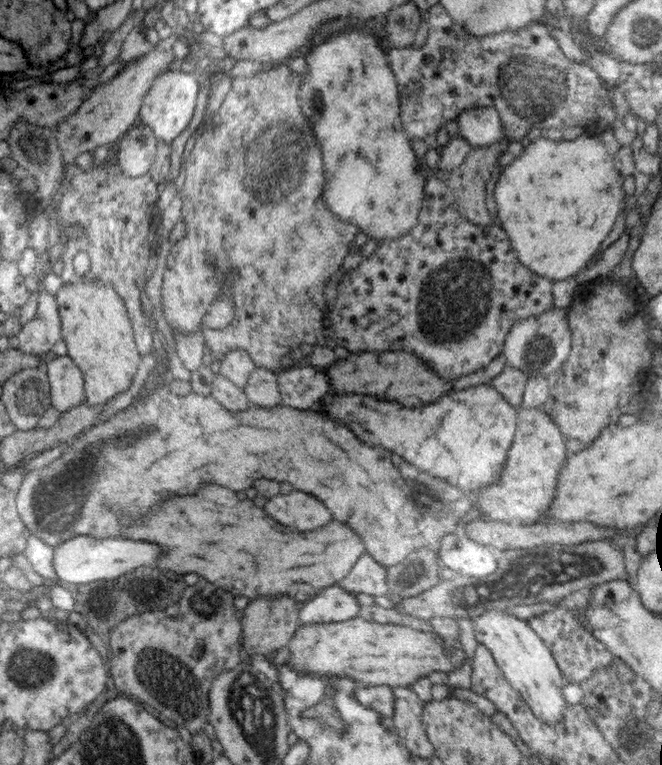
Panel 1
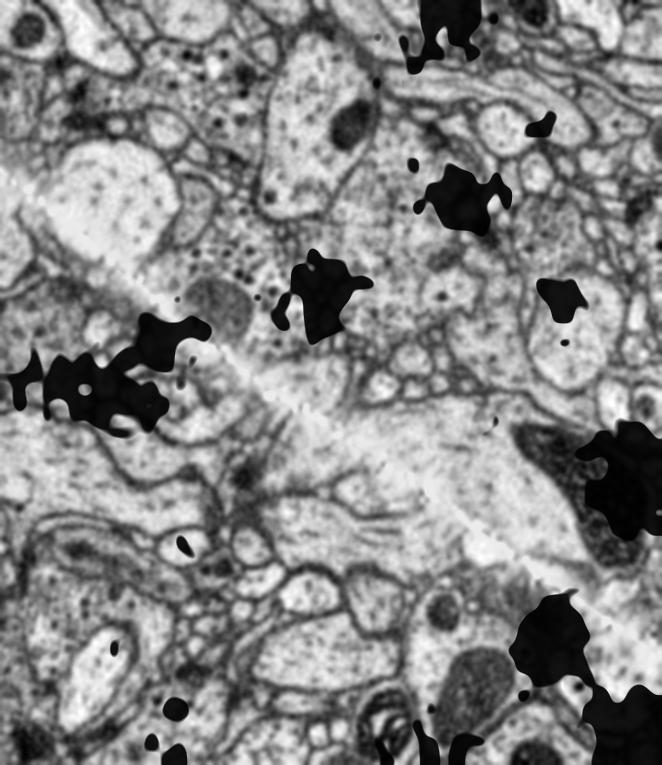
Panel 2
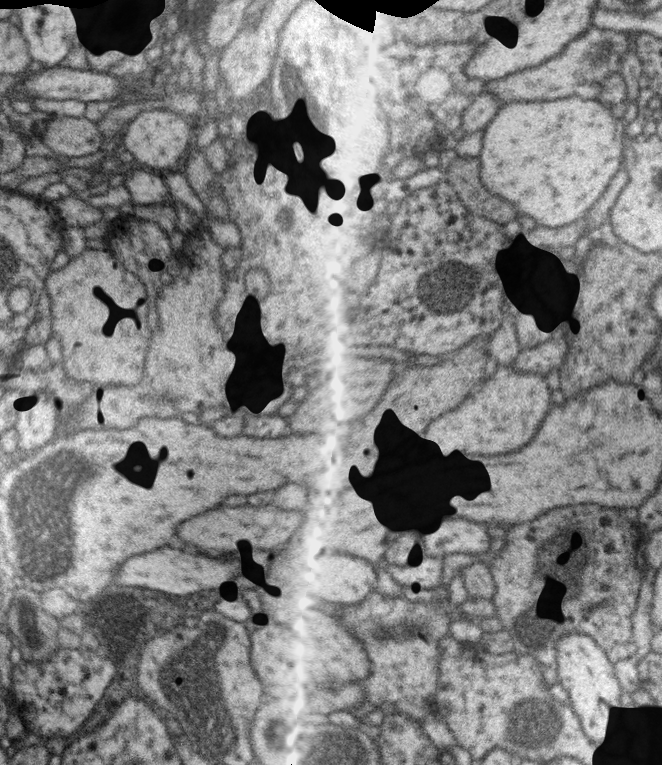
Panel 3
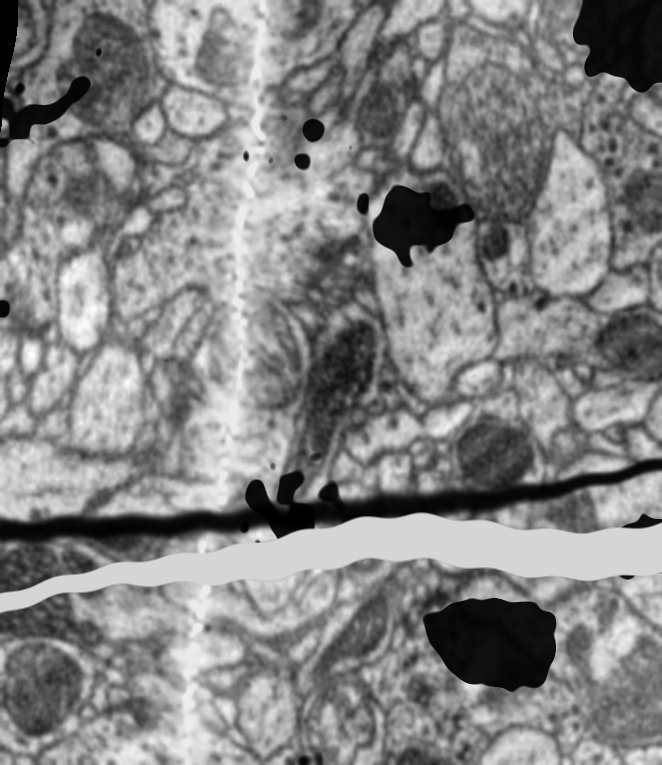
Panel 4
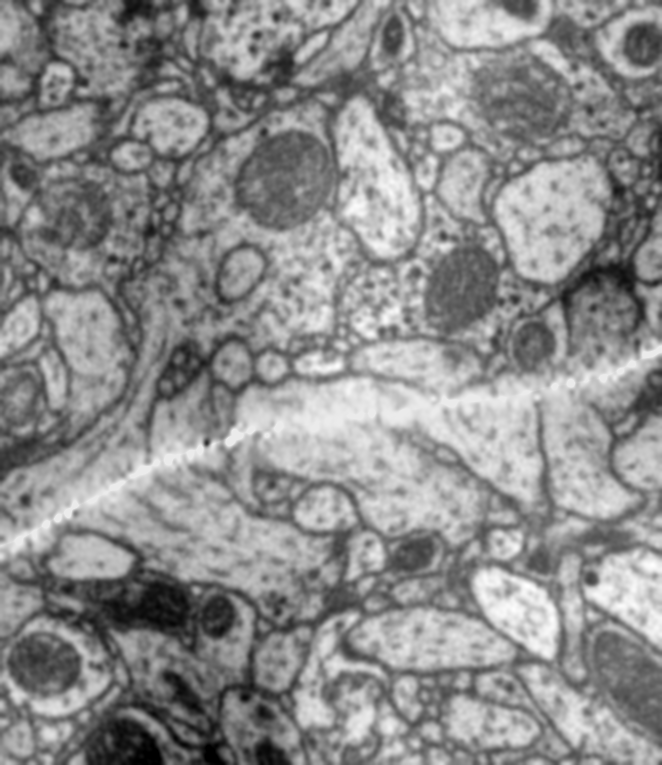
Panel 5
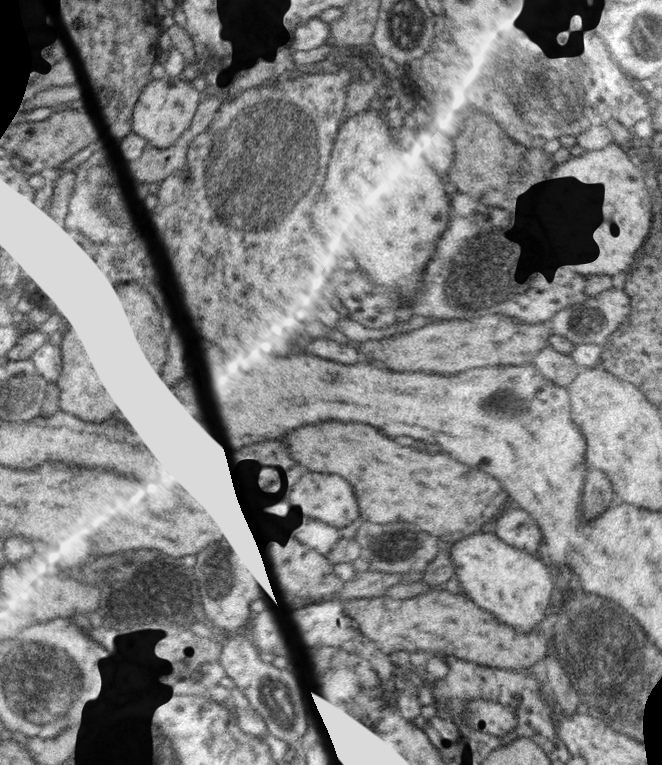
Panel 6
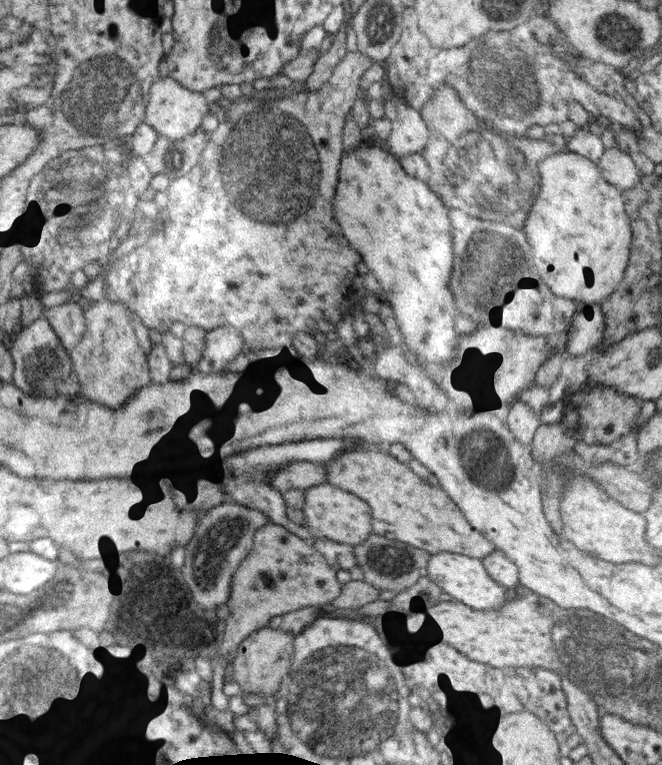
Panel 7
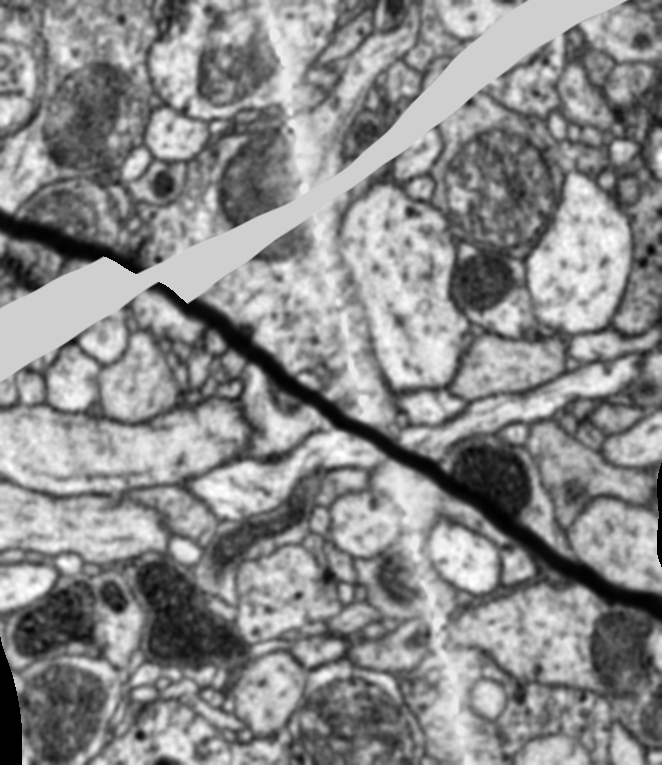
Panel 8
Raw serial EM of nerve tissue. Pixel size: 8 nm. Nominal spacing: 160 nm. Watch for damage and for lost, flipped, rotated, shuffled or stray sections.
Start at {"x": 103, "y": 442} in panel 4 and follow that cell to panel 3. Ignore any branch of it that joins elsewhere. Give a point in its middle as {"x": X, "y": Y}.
{"x": 100, "y": 308}

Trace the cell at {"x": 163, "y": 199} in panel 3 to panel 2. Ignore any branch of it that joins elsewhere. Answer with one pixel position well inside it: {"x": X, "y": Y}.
{"x": 536, "y": 174}

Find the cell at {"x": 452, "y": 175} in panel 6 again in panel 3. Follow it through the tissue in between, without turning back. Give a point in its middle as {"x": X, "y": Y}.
{"x": 463, "y": 172}

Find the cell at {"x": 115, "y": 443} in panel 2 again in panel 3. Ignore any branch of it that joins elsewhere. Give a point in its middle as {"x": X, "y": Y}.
{"x": 501, "y": 414}

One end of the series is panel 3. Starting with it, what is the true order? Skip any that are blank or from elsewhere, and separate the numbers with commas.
3, 2, 1, 5, 6, 7, 8, 4

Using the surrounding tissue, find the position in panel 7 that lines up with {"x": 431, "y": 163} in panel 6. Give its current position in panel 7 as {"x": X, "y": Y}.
{"x": 416, "y": 175}

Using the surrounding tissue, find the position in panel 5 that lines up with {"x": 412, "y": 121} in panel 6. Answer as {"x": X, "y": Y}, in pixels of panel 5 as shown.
{"x": 404, "y": 127}

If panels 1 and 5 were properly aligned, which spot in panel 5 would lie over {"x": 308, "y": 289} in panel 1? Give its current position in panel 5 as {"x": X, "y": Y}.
{"x": 320, "y": 281}

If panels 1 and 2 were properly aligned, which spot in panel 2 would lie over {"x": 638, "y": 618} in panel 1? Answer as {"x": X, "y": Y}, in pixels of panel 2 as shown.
{"x": 1, "y": 592}

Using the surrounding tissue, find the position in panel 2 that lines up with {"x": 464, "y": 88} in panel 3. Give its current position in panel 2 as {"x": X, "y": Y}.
{"x": 188, "y": 112}

